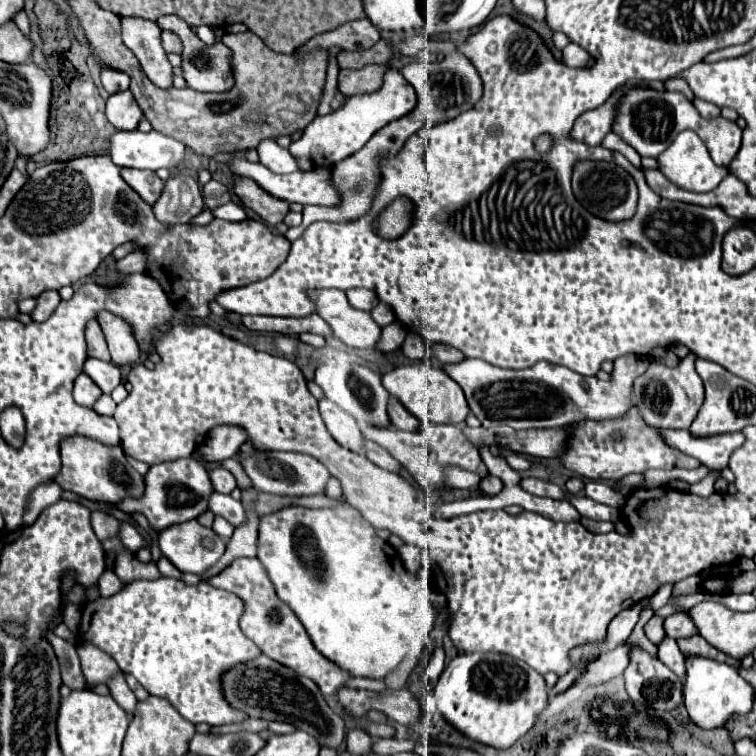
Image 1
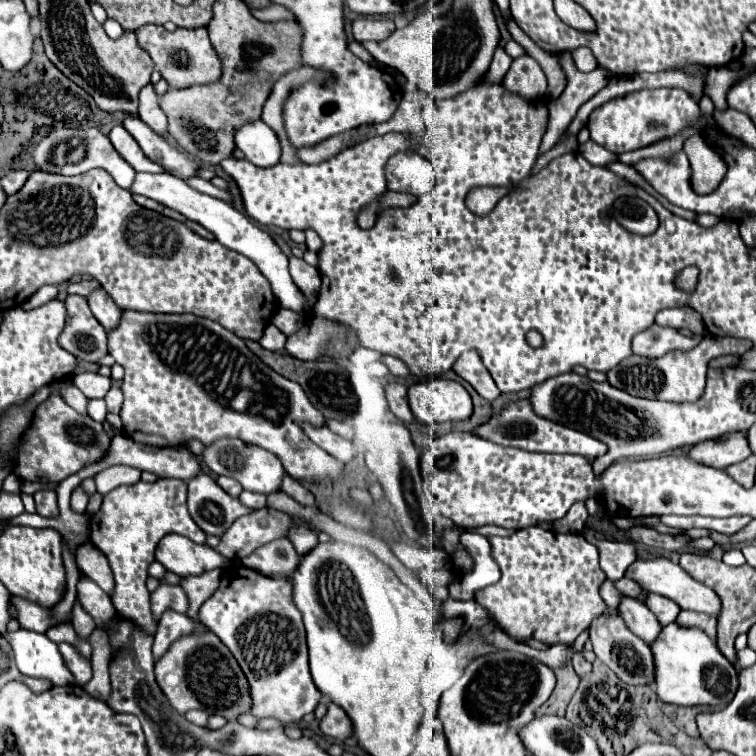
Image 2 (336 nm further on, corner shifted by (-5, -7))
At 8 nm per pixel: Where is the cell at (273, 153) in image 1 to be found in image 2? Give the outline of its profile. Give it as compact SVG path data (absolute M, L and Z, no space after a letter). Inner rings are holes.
M262 120L250 122L236 132L236 146L244 152L246 160L254 166L268 168L280 162L278 136Z

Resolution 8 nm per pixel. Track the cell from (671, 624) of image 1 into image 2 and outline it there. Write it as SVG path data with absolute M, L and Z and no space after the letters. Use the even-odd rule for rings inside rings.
M648 594L646 606L656 614L658 622L660 622L662 626L672 624L672 622L678 618L678 614L680 614L680 606L678 606L676 602L672 602L672 600L660 596L660 594Z

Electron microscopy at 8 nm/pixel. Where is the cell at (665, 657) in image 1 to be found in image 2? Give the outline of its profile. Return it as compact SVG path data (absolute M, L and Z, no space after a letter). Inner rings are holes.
M626 596L624 604L620 604L618 610L622 614L622 620L628 624L628 628L638 638L642 638L646 644L654 644L656 642L656 638L662 632L662 626L656 620L656 616L644 604L640 604L636 598L628 598Z

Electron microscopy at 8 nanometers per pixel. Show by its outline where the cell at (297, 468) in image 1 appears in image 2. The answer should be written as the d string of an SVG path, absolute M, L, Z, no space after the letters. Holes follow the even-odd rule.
M224 438L218 440L216 444L206 446L204 454L202 454L202 462L218 476L230 476L234 480L238 480L242 484L244 490L250 492L258 492L258 494L272 494L278 492L282 486L282 478L286 474L282 462L278 456L274 456L272 452L252 446L252 444L244 444L238 438Z

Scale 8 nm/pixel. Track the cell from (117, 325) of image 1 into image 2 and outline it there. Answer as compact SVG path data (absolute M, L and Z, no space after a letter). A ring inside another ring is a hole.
M100 288L88 296L88 304L96 320L104 326L106 332L112 332L122 318L122 310L114 304L114 300Z

